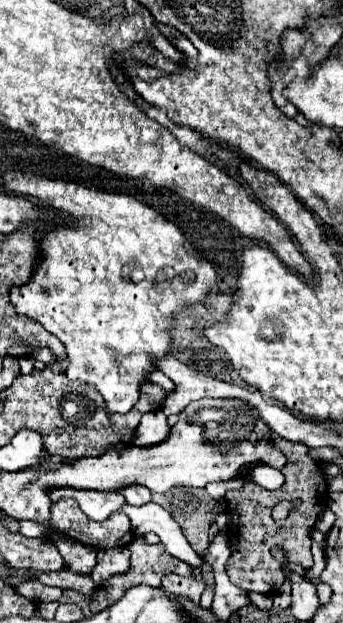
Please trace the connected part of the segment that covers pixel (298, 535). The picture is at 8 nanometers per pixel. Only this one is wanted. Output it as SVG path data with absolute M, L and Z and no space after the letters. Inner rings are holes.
M273 435L275 445L287 455L287 467L283 467L285 483L277 491L267 491L255 483L245 483L243 489L231 491L225 495L227 501L227 513L231 517L229 525L229 545L231 545L231 557L225 565L225 571L231 579L233 585L243 587L245 591L255 591L255 593L265 593L273 595L267 591L277 591L283 581L283 569L277 565L277 559L273 557L271 549L279 547L283 549L285 557L289 563L299 563L305 571L313 567L313 557L311 557L311 529L319 517L319 513L327 505L327 481L325 473L321 471L321 465L309 457L309 449L303 447L301 443L287 443L279 435ZM289 499L293 501L293 511L285 521L273 521L271 519L271 509L281 501Z

